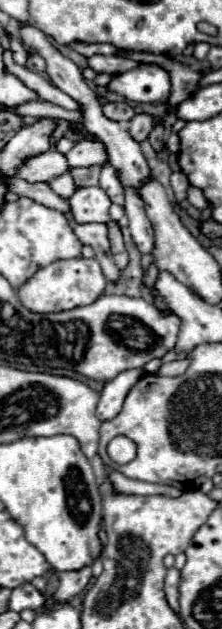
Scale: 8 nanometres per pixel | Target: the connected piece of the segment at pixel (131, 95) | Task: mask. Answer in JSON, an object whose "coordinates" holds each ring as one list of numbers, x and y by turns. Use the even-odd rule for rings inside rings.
{"coordinates":[[140,63,130,71,114,75,106,89,134,103,160,105,170,95,170,75,158,65]]}

